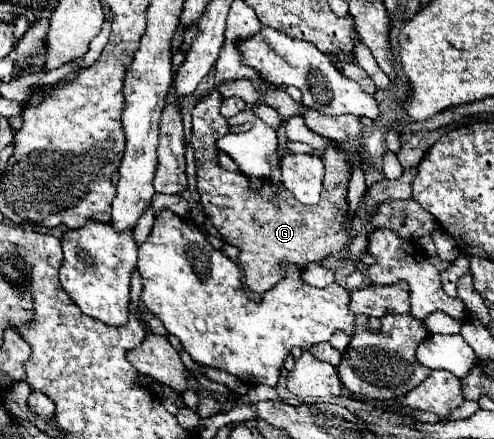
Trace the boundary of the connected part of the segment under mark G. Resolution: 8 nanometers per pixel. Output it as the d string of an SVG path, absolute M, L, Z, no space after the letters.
M210 93L191 111L193 128L190 147L196 161L196 185L202 207L220 231L222 239L240 249L238 263L248 289L262 295L282 277L278 263L290 261L298 267L306 267L312 261L326 259L330 253L336 253L346 245L346 189L350 179L348 157L340 149L328 149L324 153L324 167L328 169L328 175L324 177L322 199L312 207L304 207L282 185L272 185L268 179L228 173L214 163L218 135L228 133L228 123L218 111L220 101L220 93Z

